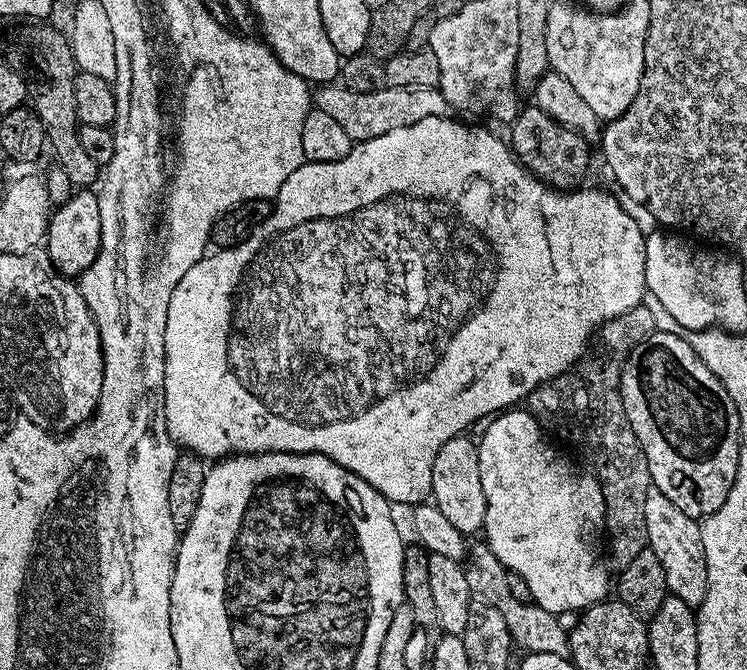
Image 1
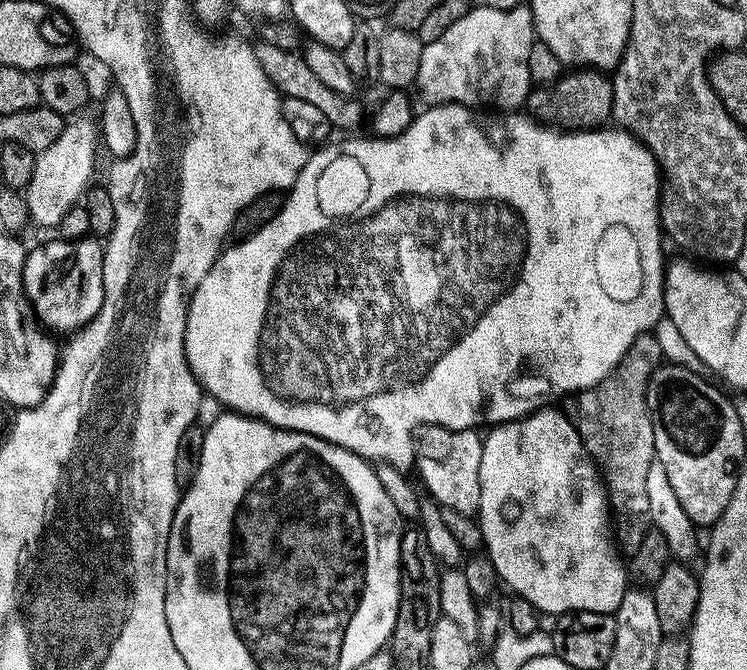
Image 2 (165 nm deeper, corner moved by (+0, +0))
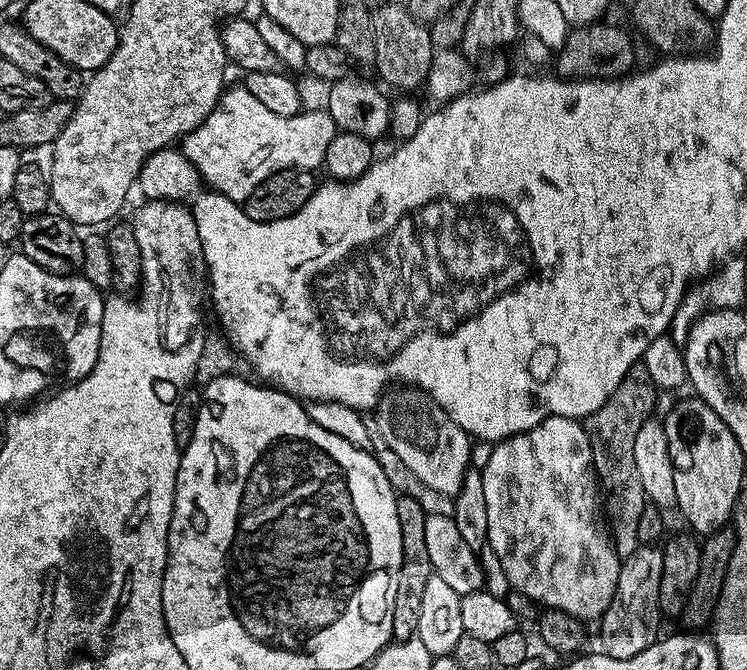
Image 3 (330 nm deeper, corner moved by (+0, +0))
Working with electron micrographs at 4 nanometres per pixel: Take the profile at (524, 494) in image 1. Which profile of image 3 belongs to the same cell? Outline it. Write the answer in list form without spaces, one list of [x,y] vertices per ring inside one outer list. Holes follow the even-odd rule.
[[[548,416],[538,426],[534,426],[525,432],[519,432],[516,436],[499,441],[496,448],[488,456],[488,461],[482,467],[483,482],[485,490],[487,517],[489,519],[488,545],[490,552],[496,555],[504,576],[509,580],[511,587],[522,594],[528,595],[532,600],[544,608],[557,608],[560,612],[574,615],[583,622],[596,622],[603,616],[604,611],[610,606],[614,598],[614,590],[618,586],[618,574],[622,557],[616,552],[612,544],[612,537],[602,519],[602,500],[598,495],[598,477],[592,466],[592,451],[588,436],[584,433],[584,425],[579,419],[571,416]]]

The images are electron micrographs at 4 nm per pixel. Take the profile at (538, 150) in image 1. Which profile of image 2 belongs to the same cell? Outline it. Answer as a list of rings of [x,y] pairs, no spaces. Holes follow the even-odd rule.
[[[576,68],[565,71],[551,84],[529,92],[526,108],[542,124],[561,130],[591,130],[607,125],[612,120],[613,106],[611,79],[598,68]]]

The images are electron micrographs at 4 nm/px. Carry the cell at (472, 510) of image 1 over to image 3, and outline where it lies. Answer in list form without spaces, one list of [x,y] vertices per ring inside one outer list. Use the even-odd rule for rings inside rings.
[[[396,386],[381,395],[374,409],[374,419],[386,446],[394,450],[426,486],[450,497],[457,496],[464,476],[470,471],[468,459],[472,456],[473,441],[450,418],[450,414],[438,406],[438,402],[431,400],[428,393],[418,387]]]

